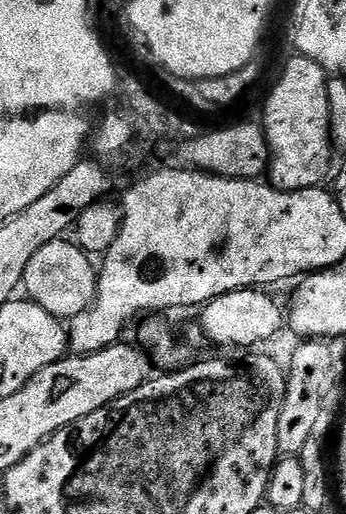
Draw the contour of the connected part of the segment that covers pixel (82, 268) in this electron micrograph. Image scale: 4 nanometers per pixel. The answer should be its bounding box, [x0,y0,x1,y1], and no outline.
[23,238,99,318]

